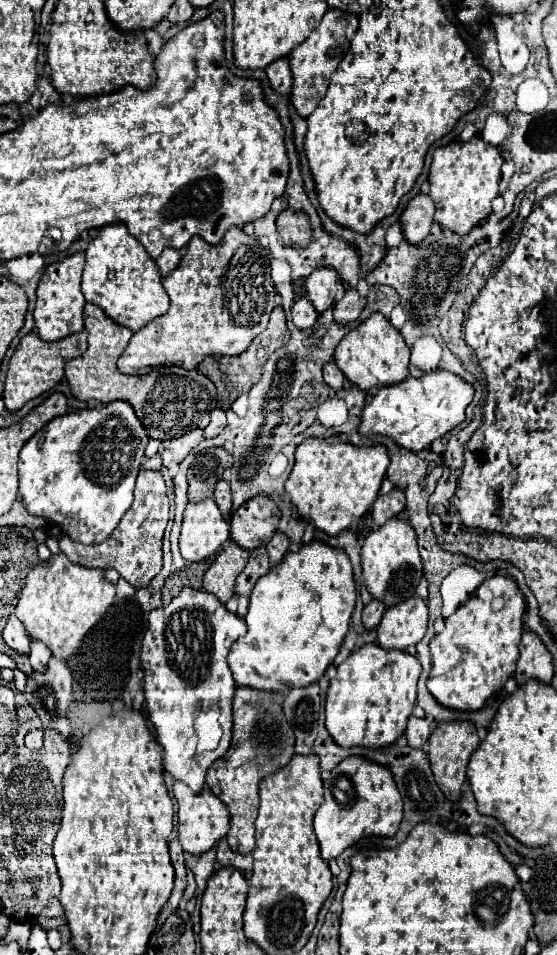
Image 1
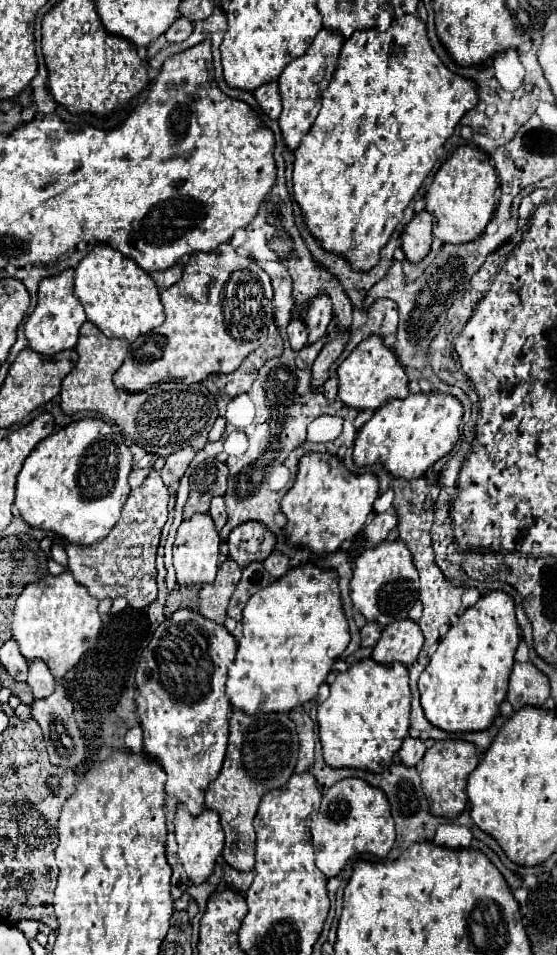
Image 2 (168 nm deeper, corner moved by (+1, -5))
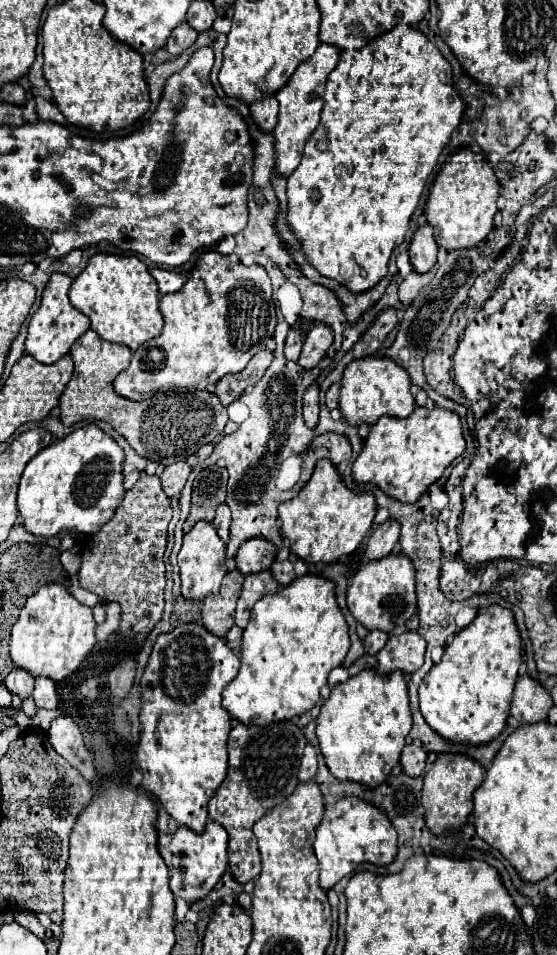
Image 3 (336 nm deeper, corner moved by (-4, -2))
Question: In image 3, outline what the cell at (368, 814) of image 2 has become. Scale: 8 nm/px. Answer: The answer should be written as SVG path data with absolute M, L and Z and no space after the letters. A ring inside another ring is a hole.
M344 796L332 808L326 808L320 826L316 828L314 850L320 864L320 886L330 890L360 862L372 862L380 866L390 864L396 856L396 828L384 810L370 802L358 800L356 796Z

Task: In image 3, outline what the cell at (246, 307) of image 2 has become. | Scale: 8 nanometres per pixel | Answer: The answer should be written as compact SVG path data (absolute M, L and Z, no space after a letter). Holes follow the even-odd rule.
M208 250L198 258L188 282L180 290L164 294L160 298L160 310L164 316L162 334L144 342L134 352L130 366L124 372L120 372L114 380L114 390L120 392L120 396L124 398L144 400L154 390L174 388L186 388L190 392L206 390L210 384L216 384L224 374L236 374L244 370L250 358L266 348L268 340L274 336L276 326L276 308L266 268L260 264L244 266L242 262L232 262L218 250Z

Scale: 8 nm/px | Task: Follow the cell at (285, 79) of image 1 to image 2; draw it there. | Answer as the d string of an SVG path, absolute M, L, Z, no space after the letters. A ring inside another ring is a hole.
M275 81L265 83L259 89L255 89L253 97L257 99L259 107L267 113L269 119L277 119L281 115L281 97L279 97L279 89Z

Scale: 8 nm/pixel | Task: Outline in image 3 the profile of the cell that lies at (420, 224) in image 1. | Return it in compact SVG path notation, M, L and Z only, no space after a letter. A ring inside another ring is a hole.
M424 224L416 230L408 254L410 254L410 262L414 266L416 272L428 272L434 264L436 264L436 252L438 252L438 244L434 238L434 230L430 224Z

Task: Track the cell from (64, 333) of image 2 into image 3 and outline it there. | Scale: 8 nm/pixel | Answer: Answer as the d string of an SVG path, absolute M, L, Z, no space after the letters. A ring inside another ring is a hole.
M52 274L46 288L44 288L40 310L34 312L34 316L32 316L30 324L28 324L26 352L32 354L36 360L40 360L44 364L52 364L52 362L60 360L62 356L66 356L70 352L70 346L90 328L88 318L70 304L70 298L68 298L70 286L72 286L70 276Z

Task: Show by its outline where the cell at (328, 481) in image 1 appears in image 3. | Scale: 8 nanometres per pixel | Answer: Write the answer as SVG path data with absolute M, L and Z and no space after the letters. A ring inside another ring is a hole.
M322 458L316 462L312 478L304 488L288 502L278 508L278 518L282 522L282 534L290 540L290 550L308 562L336 562L340 556L350 554L358 548L364 536L370 532L376 514L376 500L372 492L350 490L338 468Z

